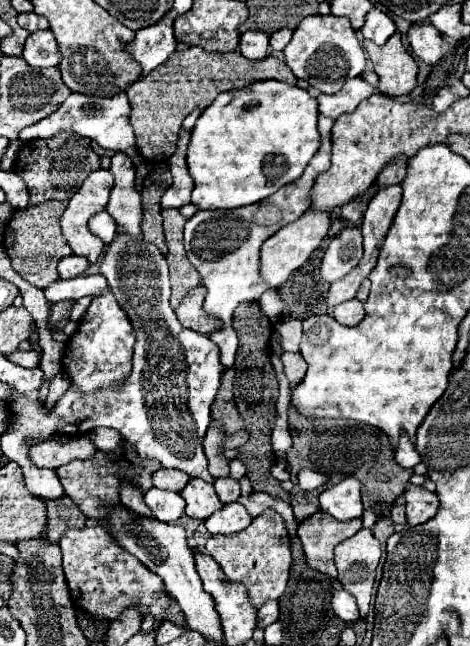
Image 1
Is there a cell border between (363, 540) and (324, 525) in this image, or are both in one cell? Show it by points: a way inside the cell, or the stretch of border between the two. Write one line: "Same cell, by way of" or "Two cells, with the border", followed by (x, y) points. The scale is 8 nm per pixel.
Two cells, with the border (337, 583), (338, 570), (334, 561), (335, 548), (341, 542), (343, 542), (343, 540), (351, 538), (351, 536), (354, 536), (362, 528)

